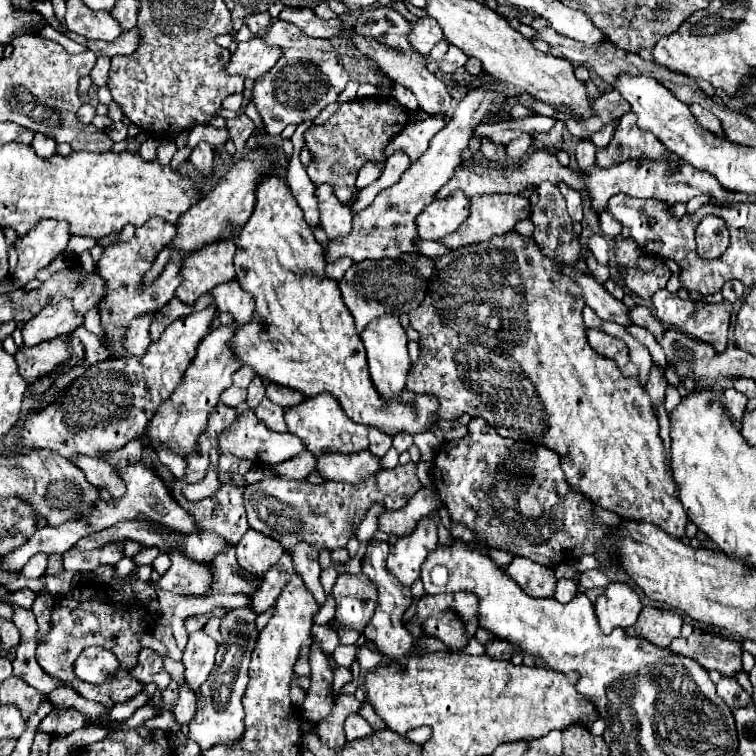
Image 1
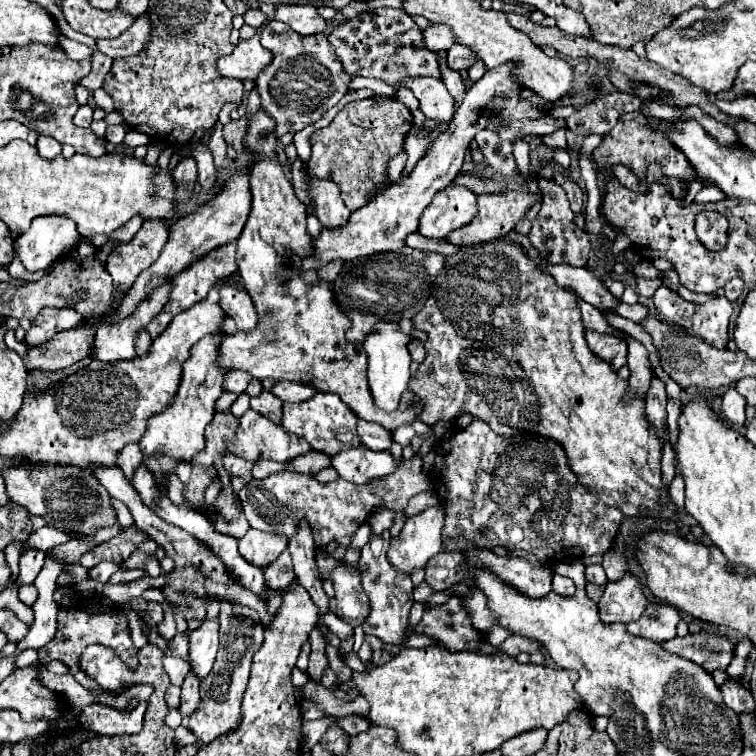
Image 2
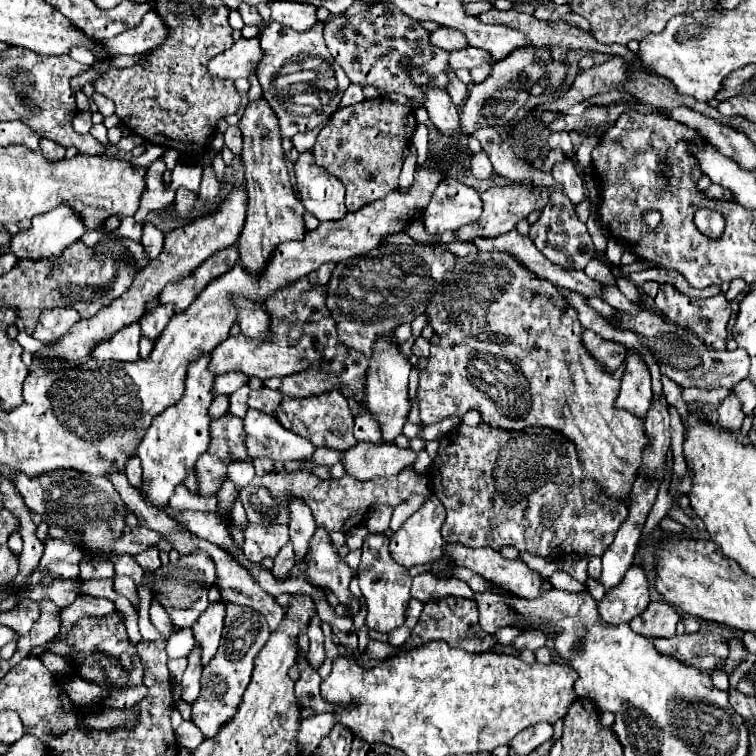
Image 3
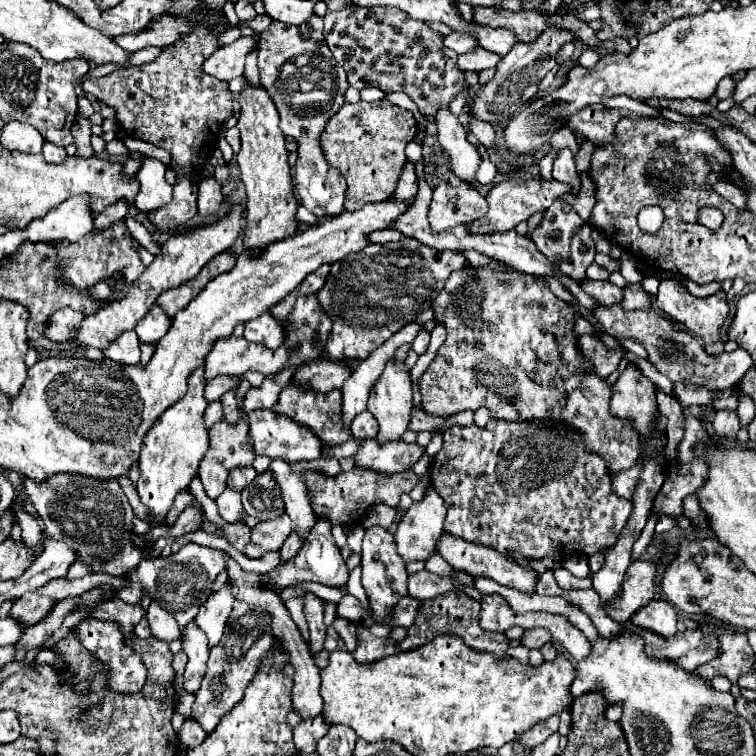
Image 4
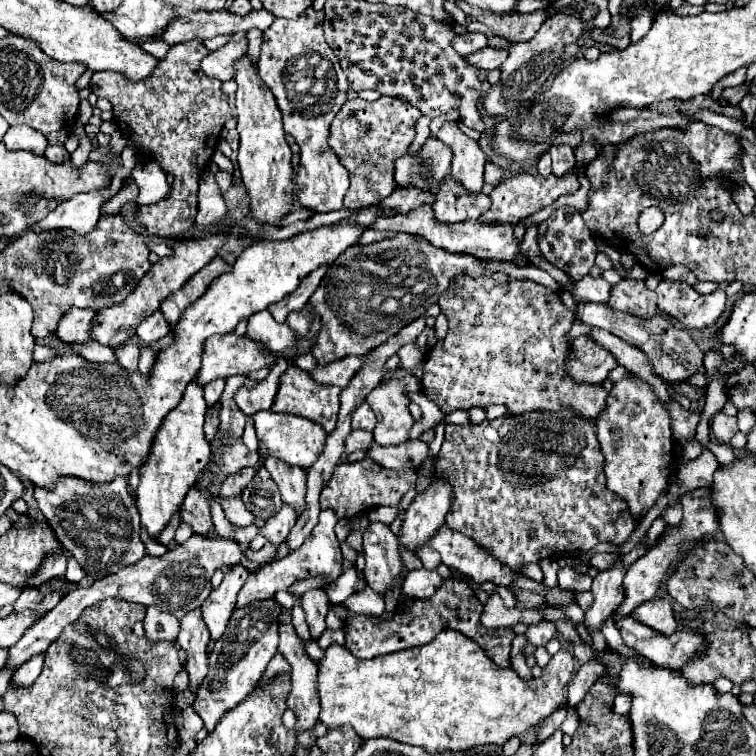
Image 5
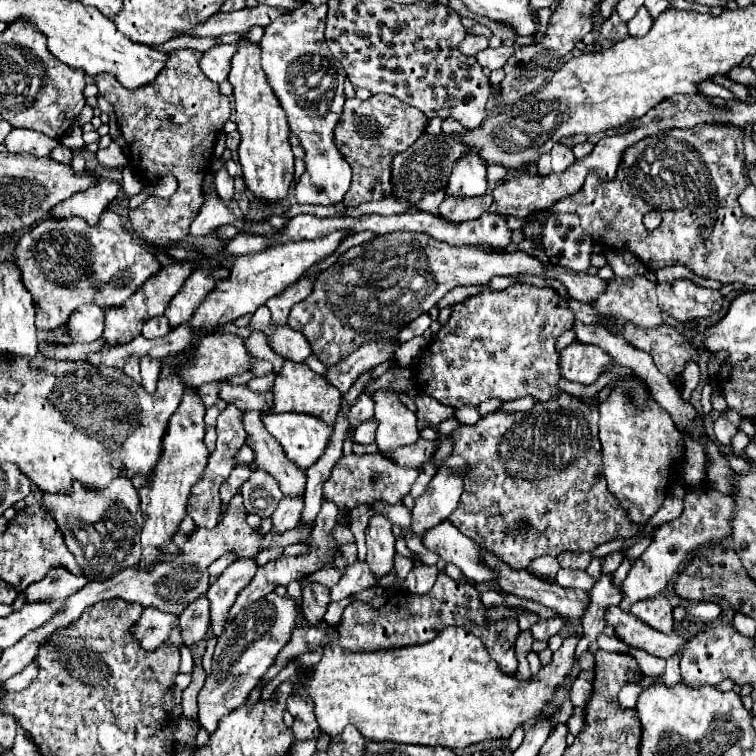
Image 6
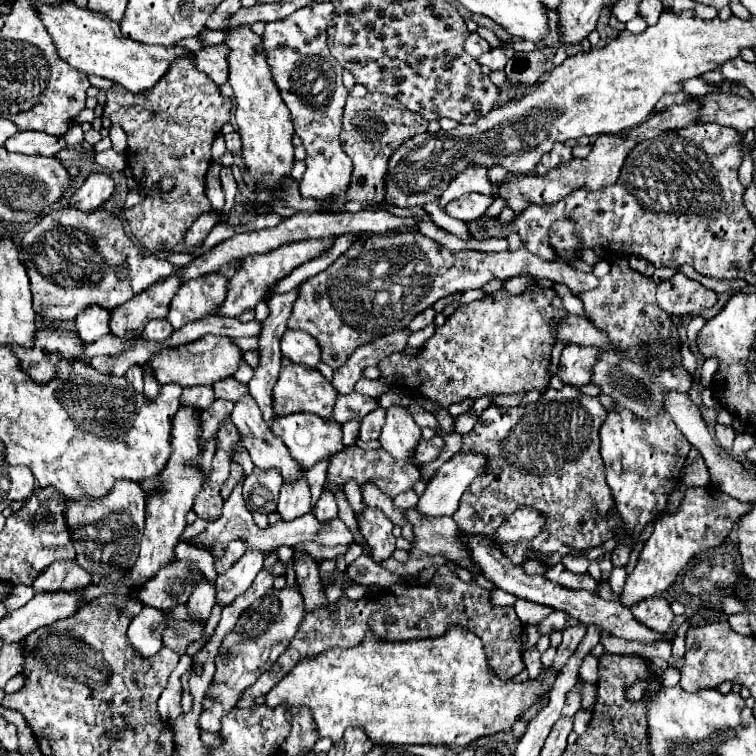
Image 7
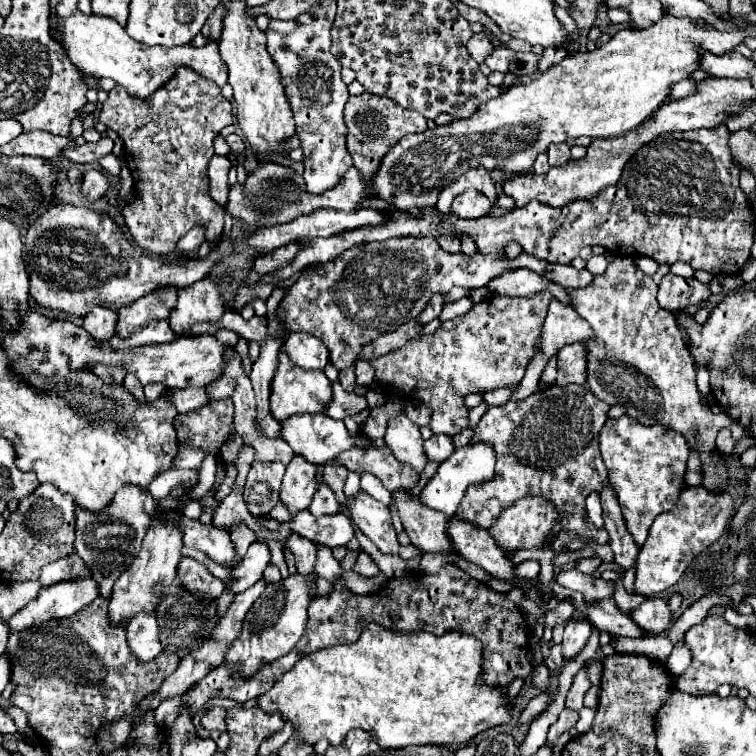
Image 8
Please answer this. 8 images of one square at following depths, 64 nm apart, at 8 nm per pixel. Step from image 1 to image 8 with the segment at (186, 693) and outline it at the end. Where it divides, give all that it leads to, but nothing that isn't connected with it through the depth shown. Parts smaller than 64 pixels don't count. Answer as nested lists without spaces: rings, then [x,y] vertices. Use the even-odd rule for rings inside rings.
[[[192,558],[180,560],[178,578],[182,580],[184,588],[188,588],[190,592],[196,592],[196,596],[200,594],[204,604],[216,600],[224,592],[224,582],[214,578],[200,562],[196,562]]]

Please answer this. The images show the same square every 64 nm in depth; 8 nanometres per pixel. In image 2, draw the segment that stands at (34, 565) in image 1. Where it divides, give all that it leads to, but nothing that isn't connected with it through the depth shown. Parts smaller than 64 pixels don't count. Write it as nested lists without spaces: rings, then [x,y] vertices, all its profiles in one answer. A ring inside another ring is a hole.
[[[30,550],[28,554],[24,554],[20,560],[20,576],[18,576],[16,584],[18,586],[32,584],[44,566],[44,560],[46,560],[46,554],[40,550]]]

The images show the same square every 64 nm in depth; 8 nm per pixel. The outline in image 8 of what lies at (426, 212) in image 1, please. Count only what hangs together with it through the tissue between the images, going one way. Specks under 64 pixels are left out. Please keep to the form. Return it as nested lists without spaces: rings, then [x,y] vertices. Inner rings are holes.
[[[468,190],[460,196],[456,196],[456,200],[452,202],[452,214],[460,216],[460,218],[480,218],[480,216],[486,216],[492,208],[492,202],[476,192],[476,190]]]

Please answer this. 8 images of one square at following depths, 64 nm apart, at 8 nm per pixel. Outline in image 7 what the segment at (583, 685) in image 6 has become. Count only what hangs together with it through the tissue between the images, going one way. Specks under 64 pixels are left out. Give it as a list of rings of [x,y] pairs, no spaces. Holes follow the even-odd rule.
[[[585,682],[582,686],[580,696],[582,698],[581,706],[583,709],[590,710],[596,701],[597,688],[596,685]]]

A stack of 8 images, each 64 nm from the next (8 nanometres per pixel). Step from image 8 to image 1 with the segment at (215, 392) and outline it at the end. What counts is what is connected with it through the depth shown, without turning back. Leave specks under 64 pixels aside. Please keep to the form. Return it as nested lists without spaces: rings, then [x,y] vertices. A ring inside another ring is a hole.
[[[268,398],[262,400],[262,404],[254,410],[254,414],[258,416],[260,422],[264,422],[264,426],[272,432],[288,432],[286,422],[284,422],[284,408],[280,408],[278,404],[272,404]]]

